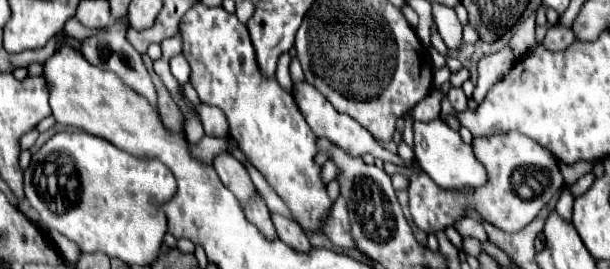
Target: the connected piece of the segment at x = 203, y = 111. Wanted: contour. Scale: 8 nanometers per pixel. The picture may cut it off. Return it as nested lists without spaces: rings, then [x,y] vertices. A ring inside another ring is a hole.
[[[197,105],[197,115],[203,123],[205,135],[209,137],[227,137],[229,135],[229,125],[221,109],[209,107],[209,105]]]

